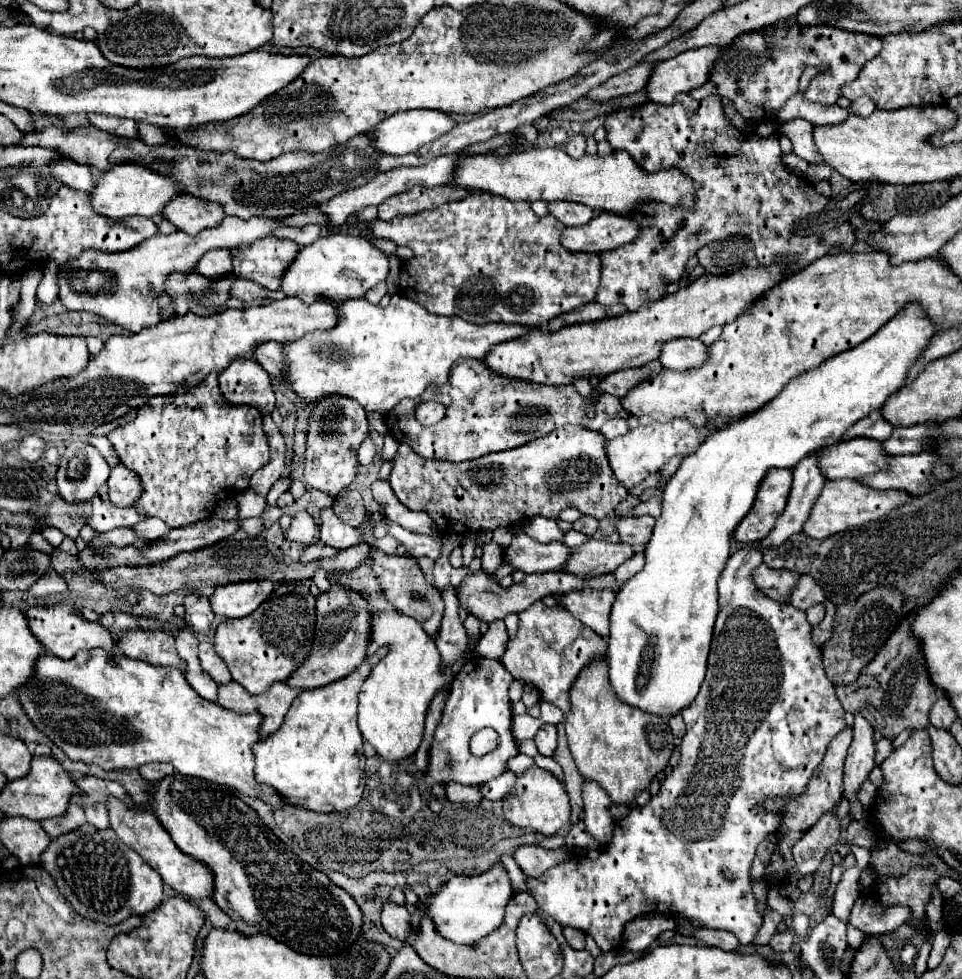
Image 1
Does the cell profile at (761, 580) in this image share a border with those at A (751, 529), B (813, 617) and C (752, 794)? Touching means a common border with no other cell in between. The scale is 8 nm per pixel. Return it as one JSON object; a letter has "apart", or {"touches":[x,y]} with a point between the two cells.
{"A":"apart","B":"apart","C":{"touches":[760,590]}}

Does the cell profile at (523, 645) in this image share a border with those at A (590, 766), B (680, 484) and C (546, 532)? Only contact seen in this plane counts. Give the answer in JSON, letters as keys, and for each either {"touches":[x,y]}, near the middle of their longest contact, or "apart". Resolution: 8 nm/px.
{"A":{"touches":[575,680]},"B":{"touches":[607,648]},"C":"apart"}

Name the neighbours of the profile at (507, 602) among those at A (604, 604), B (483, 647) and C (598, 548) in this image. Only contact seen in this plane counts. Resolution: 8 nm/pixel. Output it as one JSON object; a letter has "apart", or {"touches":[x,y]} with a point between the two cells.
{"A":{"touches":[590,587]},"B":{"touches":[496,619]},"C":{"touches":[584,578]}}

